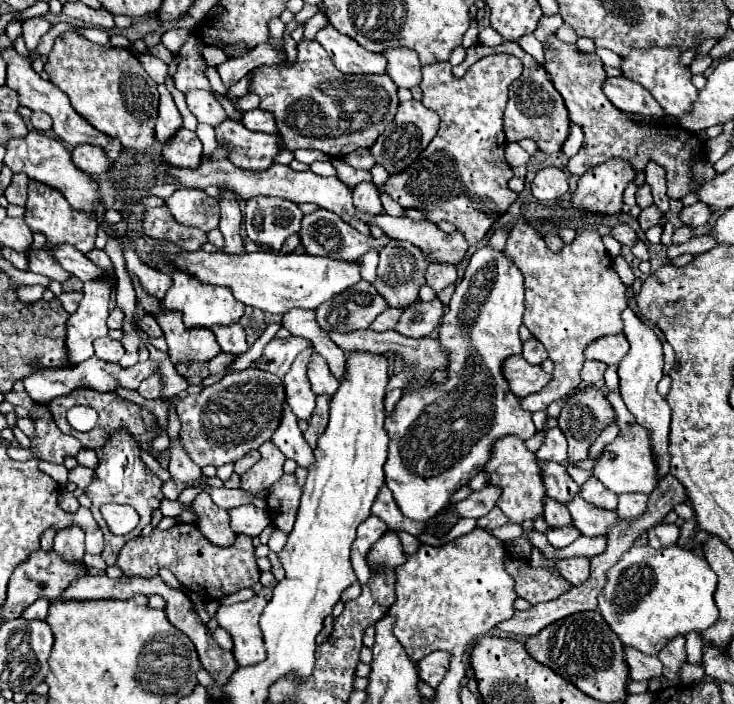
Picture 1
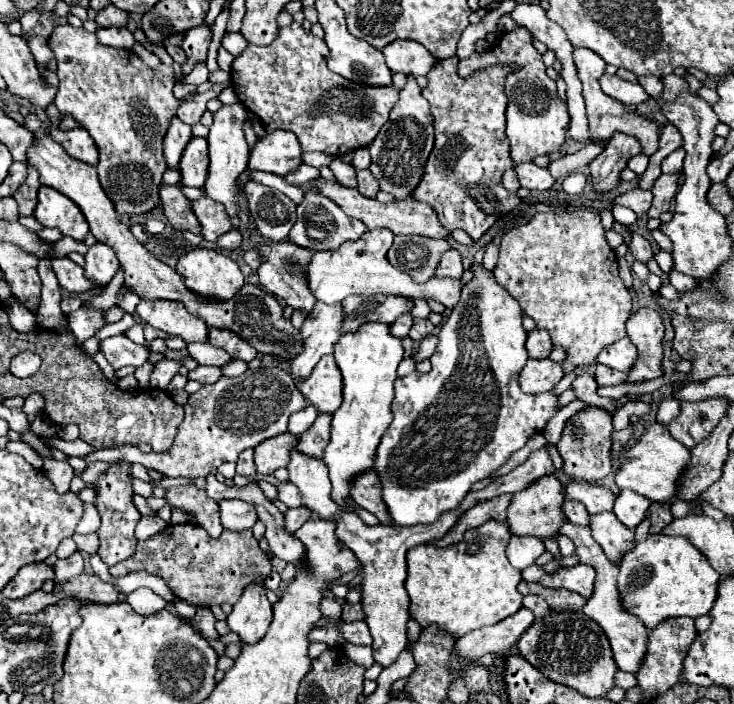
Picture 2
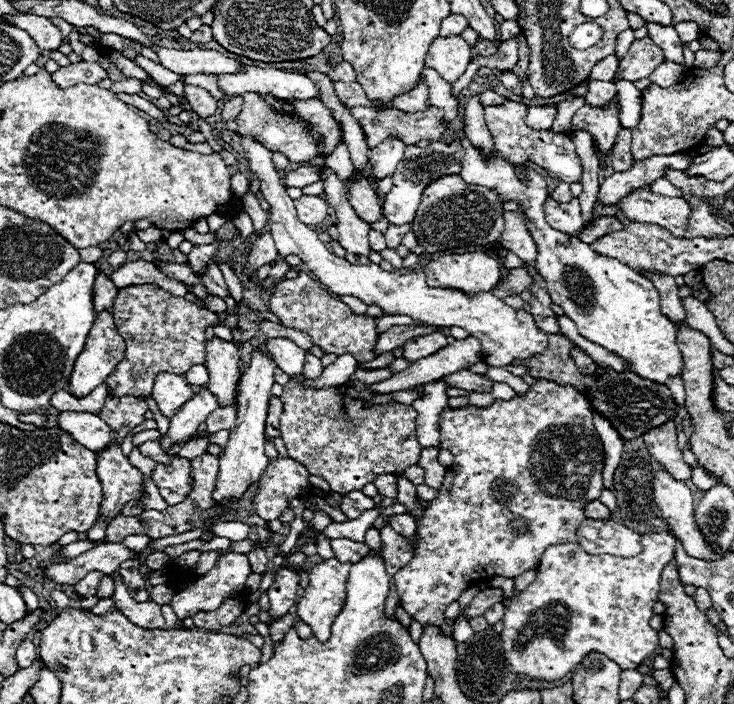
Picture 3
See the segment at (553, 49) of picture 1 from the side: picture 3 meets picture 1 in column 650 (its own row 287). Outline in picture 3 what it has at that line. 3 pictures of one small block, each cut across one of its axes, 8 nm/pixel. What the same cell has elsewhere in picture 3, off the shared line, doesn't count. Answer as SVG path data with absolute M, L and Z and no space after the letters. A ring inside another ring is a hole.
M138 284L126 286L118 290L114 298L114 324L118 334L126 342L124 358L118 362L113 374L106 378L108 392L114 396L150 396L154 376L158 372L174 372L186 374L186 370L194 364L204 364L204 328L216 326L218 318L214 312L200 308L186 298L172 296L156 284ZM210 316L210 318L206 318Z

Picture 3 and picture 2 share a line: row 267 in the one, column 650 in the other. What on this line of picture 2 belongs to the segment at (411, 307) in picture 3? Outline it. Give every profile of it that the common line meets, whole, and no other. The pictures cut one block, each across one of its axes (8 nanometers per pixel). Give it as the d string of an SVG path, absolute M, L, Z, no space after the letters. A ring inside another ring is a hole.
M640 308L628 318L626 332L640 352L640 360L628 372L626 382L634 384L662 376L662 356L664 356L662 316L652 308Z

